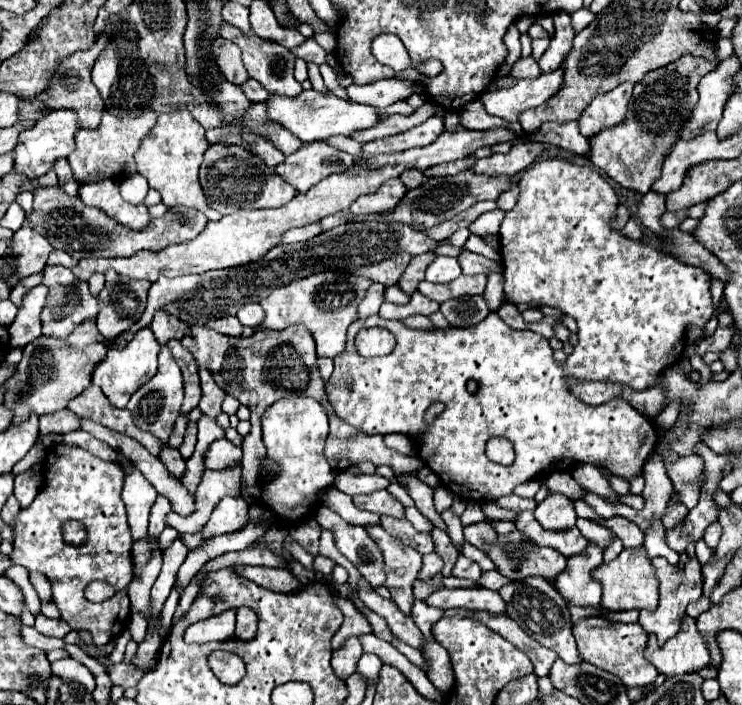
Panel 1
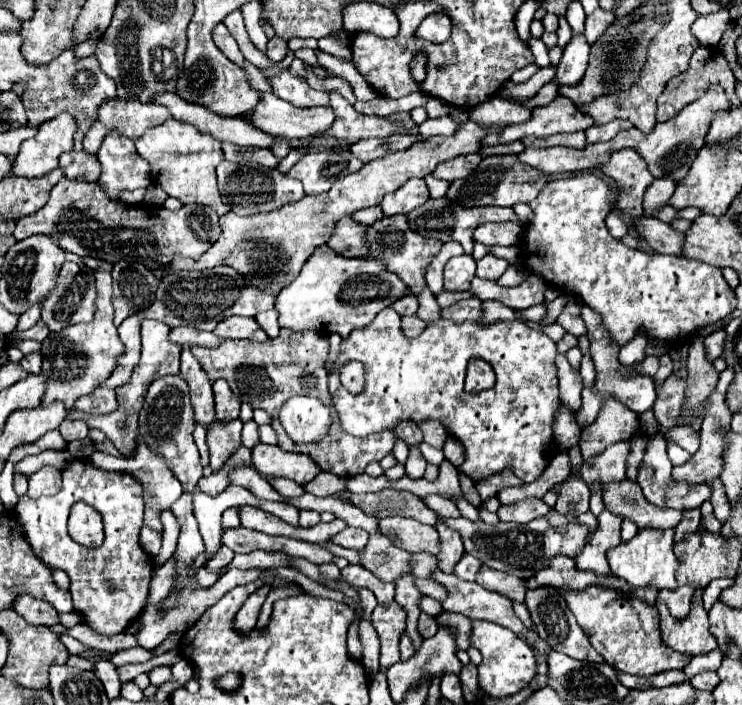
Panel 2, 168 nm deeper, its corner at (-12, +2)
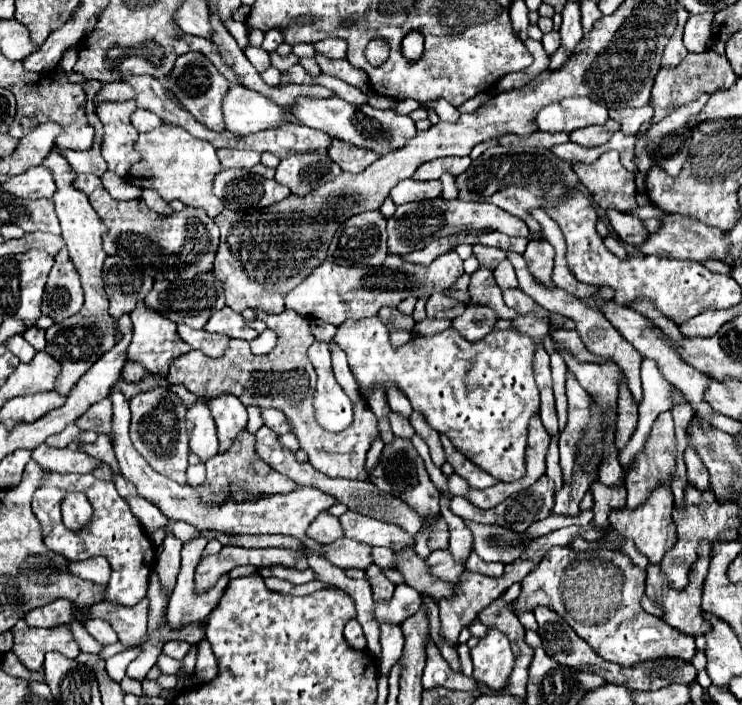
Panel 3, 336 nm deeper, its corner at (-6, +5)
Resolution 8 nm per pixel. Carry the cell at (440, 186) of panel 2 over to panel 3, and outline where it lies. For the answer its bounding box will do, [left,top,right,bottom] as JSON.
[440,175,458,199]

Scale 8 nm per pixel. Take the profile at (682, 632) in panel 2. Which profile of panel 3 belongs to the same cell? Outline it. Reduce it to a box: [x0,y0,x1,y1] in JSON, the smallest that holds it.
[646,545,710,637]

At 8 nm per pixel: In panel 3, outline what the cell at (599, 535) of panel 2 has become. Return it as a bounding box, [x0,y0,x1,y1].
[590,483,626,529]

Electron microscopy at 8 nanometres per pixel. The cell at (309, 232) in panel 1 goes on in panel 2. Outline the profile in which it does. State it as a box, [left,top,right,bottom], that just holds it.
[328,216,370,258]

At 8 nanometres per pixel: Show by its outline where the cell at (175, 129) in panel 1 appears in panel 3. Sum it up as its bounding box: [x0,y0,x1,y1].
[128,125,222,219]

